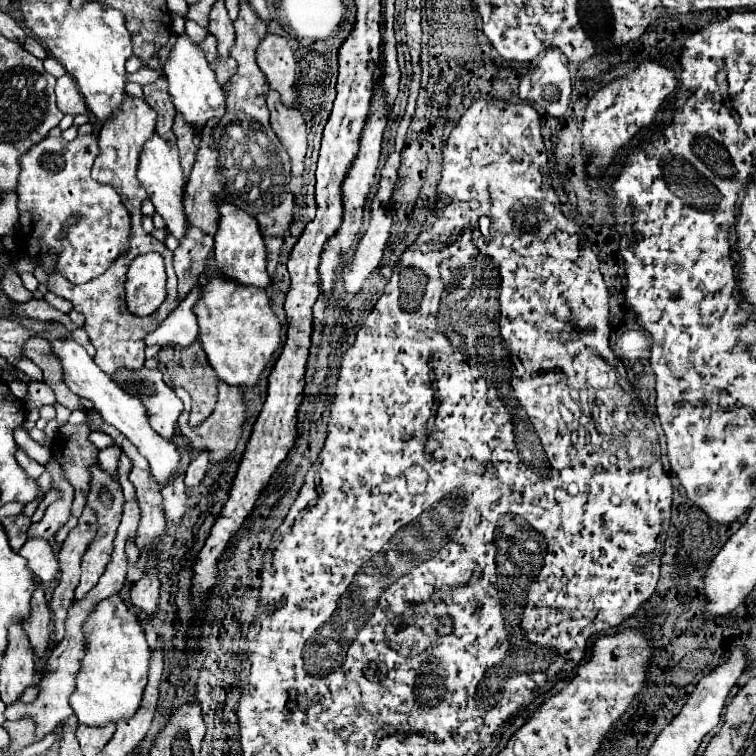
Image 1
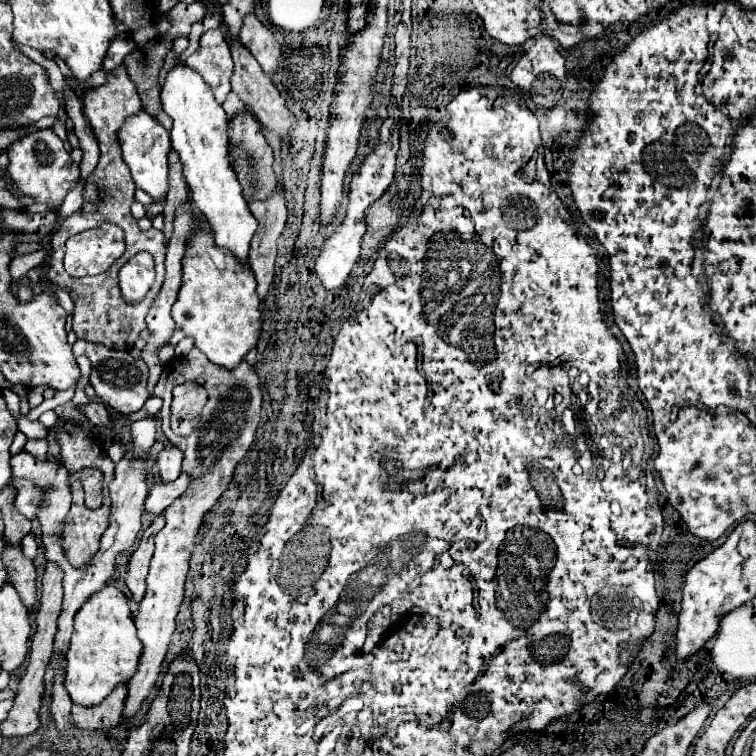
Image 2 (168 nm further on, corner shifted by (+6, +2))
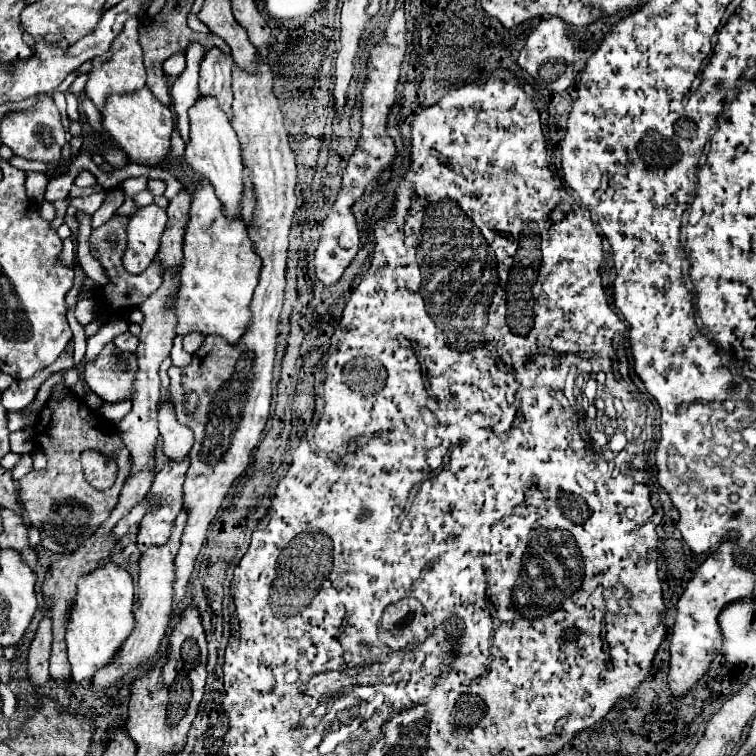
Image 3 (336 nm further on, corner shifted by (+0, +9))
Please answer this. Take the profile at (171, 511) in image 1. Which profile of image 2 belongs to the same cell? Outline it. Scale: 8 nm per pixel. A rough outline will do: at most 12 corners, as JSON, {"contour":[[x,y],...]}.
{"contour":[[167,445],[157,455],[163,483],[181,475],[183,453]]}

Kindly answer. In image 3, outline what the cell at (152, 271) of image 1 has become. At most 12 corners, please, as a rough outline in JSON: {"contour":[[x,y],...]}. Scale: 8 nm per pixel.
{"contour":[[149,204],[129,224],[123,266],[141,274],[159,250],[167,214]]}

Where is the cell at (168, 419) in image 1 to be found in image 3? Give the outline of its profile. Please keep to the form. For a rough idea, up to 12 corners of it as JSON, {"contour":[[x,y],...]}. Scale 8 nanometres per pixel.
{"contour":[[107,344],[85,364],[85,384],[105,402],[131,400],[139,364]]}

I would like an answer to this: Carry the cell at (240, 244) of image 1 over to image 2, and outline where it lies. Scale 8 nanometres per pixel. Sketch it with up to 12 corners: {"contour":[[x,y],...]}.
{"contour":[[169,71],[171,145],[215,243],[247,261],[257,219],[229,117],[201,75]]}

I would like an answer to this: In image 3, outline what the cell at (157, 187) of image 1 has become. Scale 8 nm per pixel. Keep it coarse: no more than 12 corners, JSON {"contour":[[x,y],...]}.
{"contour":[[147,88],[111,96],[101,112],[127,158],[159,168],[173,110]]}

